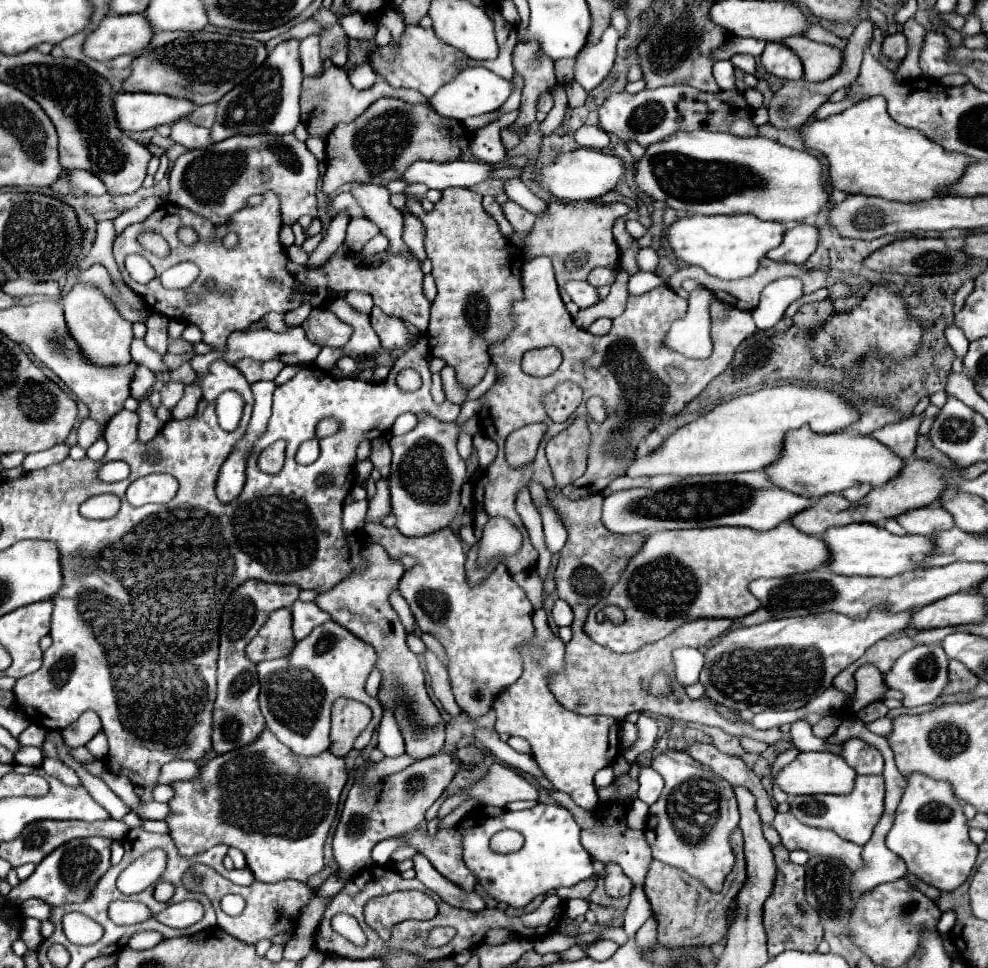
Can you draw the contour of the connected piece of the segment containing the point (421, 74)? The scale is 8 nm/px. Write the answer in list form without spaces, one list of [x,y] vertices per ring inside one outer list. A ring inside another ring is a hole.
[[[414,24],[414,26],[406,26],[400,44],[390,42],[388,46],[378,46],[370,54],[370,66],[378,76],[388,80],[390,86],[418,90],[430,100],[444,84],[454,80],[458,72],[462,72],[466,66],[472,66],[472,60],[458,48],[452,48],[442,40],[438,40],[430,28],[422,28]]]

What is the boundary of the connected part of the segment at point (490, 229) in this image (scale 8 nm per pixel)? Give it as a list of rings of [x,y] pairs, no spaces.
[[[446,188],[442,200],[434,204],[432,212],[424,212],[416,196],[407,197],[404,214],[416,216],[424,224],[424,248],[426,256],[432,260],[432,276],[438,286],[438,296],[430,308],[430,326],[428,326],[428,344],[430,356],[442,358],[448,366],[456,370],[456,380],[464,388],[474,388],[486,374],[490,366],[488,342],[504,338],[510,328],[510,302],[524,298],[522,290],[522,264],[524,254],[508,238],[500,234],[498,222],[486,214],[480,206],[480,194],[466,188]]]

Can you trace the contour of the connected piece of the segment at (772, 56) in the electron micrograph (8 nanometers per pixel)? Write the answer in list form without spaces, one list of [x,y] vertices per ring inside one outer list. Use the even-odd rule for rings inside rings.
[[[768,42],[760,60],[768,74],[788,78],[788,80],[800,80],[804,76],[800,58],[780,42]]]

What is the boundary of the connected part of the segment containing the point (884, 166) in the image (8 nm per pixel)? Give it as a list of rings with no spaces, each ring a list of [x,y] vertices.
[[[872,96],[860,104],[832,114],[826,120],[814,120],[800,128],[806,148],[818,150],[828,158],[828,184],[846,194],[880,196],[896,202],[920,202],[936,196],[936,188],[952,184],[972,162],[968,156],[942,152],[914,128],[890,120],[884,96]]]

